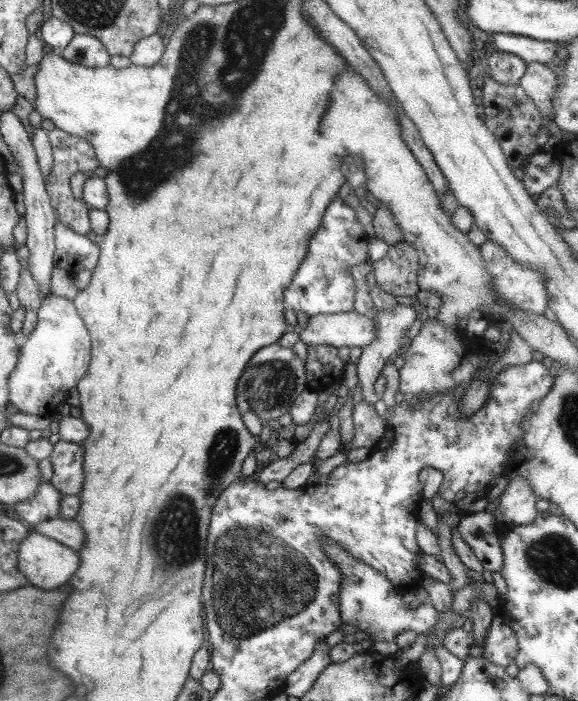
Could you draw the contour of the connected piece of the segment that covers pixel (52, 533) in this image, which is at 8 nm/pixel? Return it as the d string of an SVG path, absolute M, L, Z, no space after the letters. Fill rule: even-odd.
M61 517L44 520L43 522L29 527L31 532L37 532L39 536L45 536L49 540L55 540L71 550L83 548L84 534L79 524L74 519L62 519Z

